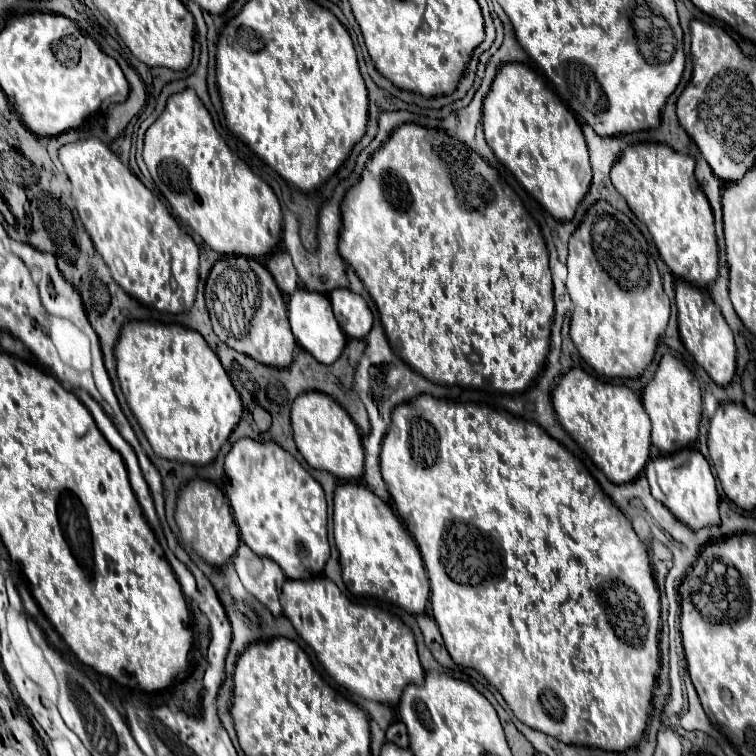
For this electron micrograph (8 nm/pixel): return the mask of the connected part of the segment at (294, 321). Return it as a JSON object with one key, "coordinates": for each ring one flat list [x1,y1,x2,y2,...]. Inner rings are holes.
{"coordinates":[[296,289,296,293,292,293,292,297,288,301,288,319,290,319,292,333,294,333,296,341,300,343,300,347,304,351,308,351,316,361,330,365,340,357,340,353,346,345,346,337,332,313,330,301,324,295,312,293,306,289]]}

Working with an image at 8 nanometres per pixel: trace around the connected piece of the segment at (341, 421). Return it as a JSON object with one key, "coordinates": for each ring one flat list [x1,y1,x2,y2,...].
{"coordinates":[[306,391,294,399,290,417,292,417,296,447,310,467,324,469,344,481,362,477,362,471,364,471,362,437,360,437,356,423,342,409,342,405,338,401,334,401,332,397,328,397,320,391]]}

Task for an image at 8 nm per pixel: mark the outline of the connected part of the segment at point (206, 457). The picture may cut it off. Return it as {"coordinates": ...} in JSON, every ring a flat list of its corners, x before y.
{"coordinates":[[130,321,116,345,120,389,158,457,208,465,242,417,242,401,200,333,182,325]]}

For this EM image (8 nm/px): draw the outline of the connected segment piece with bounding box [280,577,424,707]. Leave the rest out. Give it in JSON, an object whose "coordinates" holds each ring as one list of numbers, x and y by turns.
{"coordinates":[[314,577,308,581,288,579,282,589,284,615,290,619,298,635,314,649,318,661,328,671,328,675,348,691,386,705,398,705,400,695,406,685,424,683,424,669,418,661,416,641,408,625,404,625,396,615,390,615,378,607,360,607,348,601,348,597,326,577]]}

